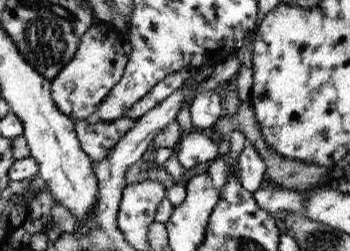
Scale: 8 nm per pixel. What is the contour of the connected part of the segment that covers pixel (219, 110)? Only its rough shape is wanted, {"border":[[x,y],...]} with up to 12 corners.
{"border":[[198,93],[188,103],[191,125],[210,132],[224,116],[222,95]]}

